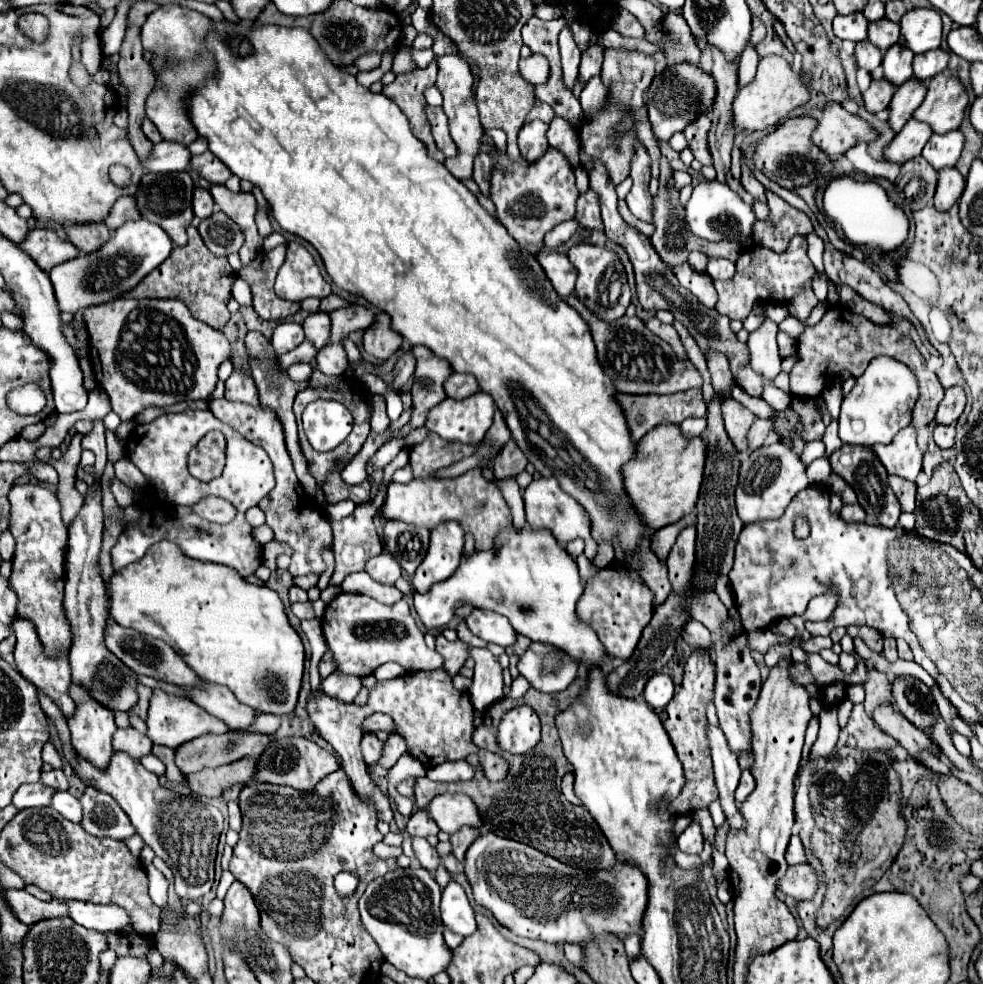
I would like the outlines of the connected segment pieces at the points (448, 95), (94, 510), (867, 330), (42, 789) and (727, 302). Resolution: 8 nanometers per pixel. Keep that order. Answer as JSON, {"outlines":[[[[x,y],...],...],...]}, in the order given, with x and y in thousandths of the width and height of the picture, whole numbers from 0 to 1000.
{"outlines":[[[[458,55],[458,57],[450,57],[446,59],[446,81],[444,87],[448,89],[450,98],[452,98],[452,114],[458,122],[458,136],[466,148],[466,159],[456,161],[452,165],[452,169],[456,171],[456,175],[460,179],[464,179],[466,183],[476,183],[480,181],[482,175],[482,159],[486,157],[486,150],[490,148],[490,138],[492,138],[492,130],[488,126],[488,118],[486,118],[486,106],[482,102],[482,77],[478,73],[476,63],[466,57],[466,55]]],[[[102,494],[98,504],[87,504],[83,520],[75,526],[69,545],[67,561],[67,604],[65,604],[65,624],[73,640],[73,659],[71,659],[71,679],[73,693],[87,699],[90,705],[100,711],[104,717],[116,724],[130,724],[140,713],[140,693],[136,683],[124,675],[104,650],[104,640],[110,630],[110,604],[108,593],[102,583],[102,555],[104,555],[106,522],[102,514]]],[[[846,311],[840,315],[838,323],[826,331],[818,333],[818,337],[812,341],[812,366],[806,374],[806,382],[812,386],[804,386],[804,396],[808,402],[818,402],[818,404],[832,404],[834,398],[842,392],[846,382],[852,382],[855,378],[863,376],[869,384],[877,382],[881,372],[885,370],[887,364],[891,362],[905,362],[918,370],[922,370],[936,392],[936,402],[934,411],[930,413],[928,419],[928,433],[936,437],[938,433],[944,433],[950,427],[950,419],[960,402],[960,394],[954,388],[952,380],[944,376],[940,362],[934,358],[930,348],[920,341],[911,331],[907,329],[889,329],[887,325],[879,323],[877,319],[869,319],[857,311]]],[[[37,795],[37,797],[22,797],[14,811],[12,811],[12,817],[18,821],[18,823],[24,823],[24,821],[35,821],[35,819],[49,819],[51,817],[51,811],[53,811],[55,803],[45,799],[43,795]]],[[[808,240],[798,256],[787,256],[775,250],[761,250],[749,264],[749,278],[743,285],[728,285],[730,295],[728,315],[743,325],[757,325],[773,305],[802,307],[818,289],[824,289],[828,270],[820,260],[820,242]]]]}

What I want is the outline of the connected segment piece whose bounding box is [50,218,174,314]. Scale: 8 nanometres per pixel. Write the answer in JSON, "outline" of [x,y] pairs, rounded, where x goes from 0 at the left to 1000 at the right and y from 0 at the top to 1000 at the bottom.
{"outline":[[[146,222],[138,226],[128,226],[124,232],[116,234],[114,242],[92,258],[81,258],[65,268],[59,268],[51,274],[51,285],[55,289],[57,305],[63,317],[77,319],[92,311],[102,311],[114,307],[128,297],[136,295],[157,272],[161,272],[175,256],[177,248],[171,238]]]}

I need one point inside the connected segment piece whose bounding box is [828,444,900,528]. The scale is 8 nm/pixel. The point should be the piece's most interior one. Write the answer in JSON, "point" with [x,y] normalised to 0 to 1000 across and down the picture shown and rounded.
{"point":[874,475]}

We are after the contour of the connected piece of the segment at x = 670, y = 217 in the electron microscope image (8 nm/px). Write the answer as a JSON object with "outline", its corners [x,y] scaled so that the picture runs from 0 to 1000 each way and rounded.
{"outline":[[[675,159],[671,161],[671,193],[669,193],[669,199],[665,201],[665,230],[667,230],[667,236],[661,242],[661,246],[663,246],[665,254],[669,256],[669,260],[675,264],[675,268],[682,270],[684,274],[686,274],[686,270],[696,268],[700,264],[702,254],[730,254],[730,260],[743,262],[741,246],[720,246],[720,244],[714,244],[714,242],[706,240],[698,232],[698,228],[696,228],[696,211],[690,205],[690,195],[686,193],[686,185],[684,185],[684,173],[682,173]]]}

